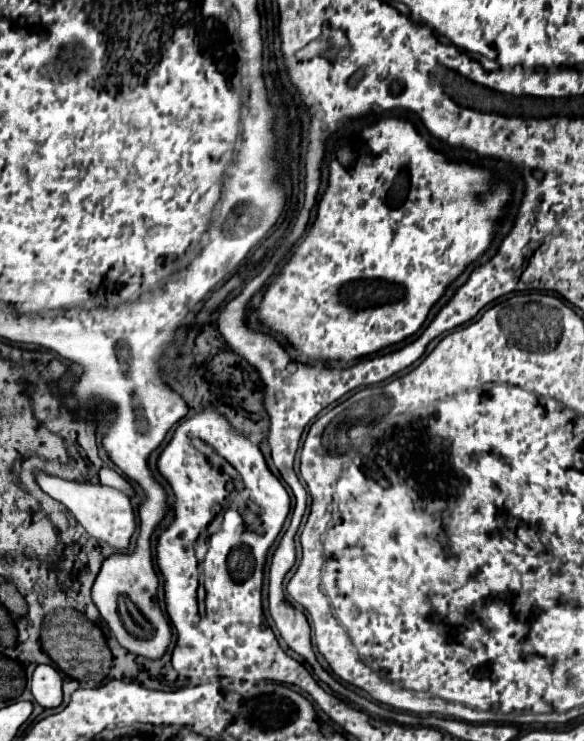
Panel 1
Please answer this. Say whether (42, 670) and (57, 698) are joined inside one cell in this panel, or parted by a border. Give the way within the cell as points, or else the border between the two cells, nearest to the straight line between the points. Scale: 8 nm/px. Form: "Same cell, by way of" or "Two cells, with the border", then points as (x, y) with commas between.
Same cell, by way of (51, 678)

